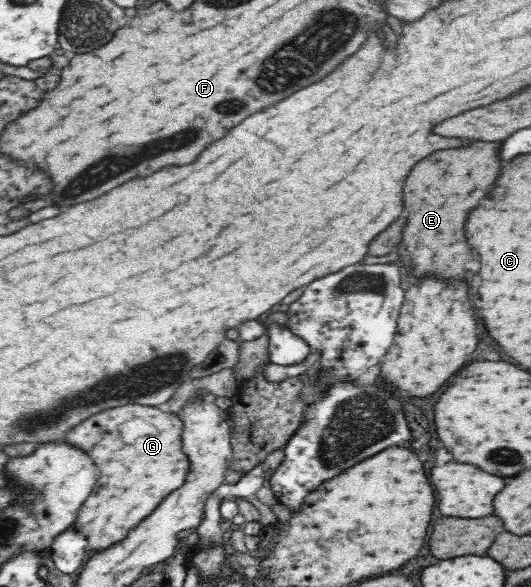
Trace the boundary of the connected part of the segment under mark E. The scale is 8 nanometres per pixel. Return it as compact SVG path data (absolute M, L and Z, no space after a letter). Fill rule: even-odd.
M472 141L466 147L438 151L420 161L406 179L406 211L408 225L404 229L404 241L414 265L407 271L410 277L438 273L444 277L456 277L472 261L472 249L466 239L466 219L482 199L490 197L492 187L500 175L502 143Z

